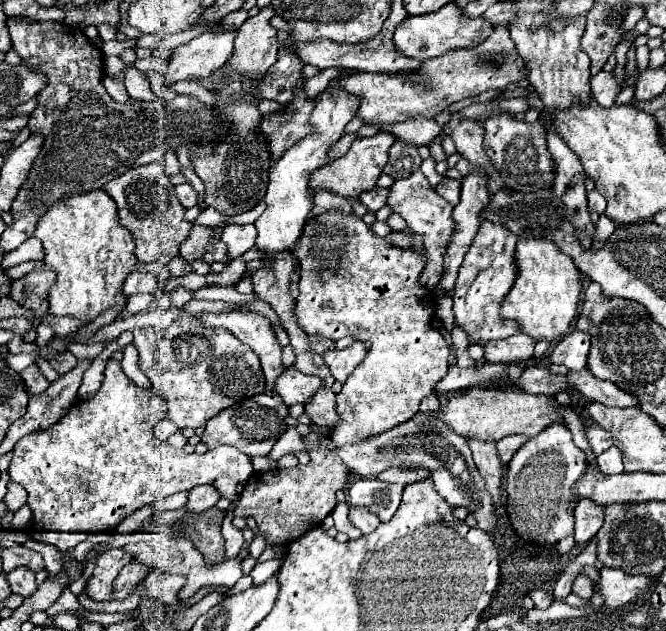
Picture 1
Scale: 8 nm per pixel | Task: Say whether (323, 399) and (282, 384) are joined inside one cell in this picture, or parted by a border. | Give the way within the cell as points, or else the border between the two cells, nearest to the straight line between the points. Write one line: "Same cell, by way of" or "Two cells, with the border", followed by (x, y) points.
Two cells, with the border (305, 404), (307, 401), (310, 401), (311, 395), (314, 395), (315, 391), (319, 390), (319, 387), (323, 387)

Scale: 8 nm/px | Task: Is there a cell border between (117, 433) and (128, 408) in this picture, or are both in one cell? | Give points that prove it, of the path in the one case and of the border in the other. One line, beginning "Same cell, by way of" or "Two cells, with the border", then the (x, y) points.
Same cell, by way of (123, 421)

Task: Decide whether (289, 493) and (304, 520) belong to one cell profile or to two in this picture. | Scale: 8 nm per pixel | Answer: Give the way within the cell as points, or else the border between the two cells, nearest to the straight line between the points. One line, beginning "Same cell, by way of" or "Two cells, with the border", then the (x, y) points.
Same cell, by way of (307, 517)

